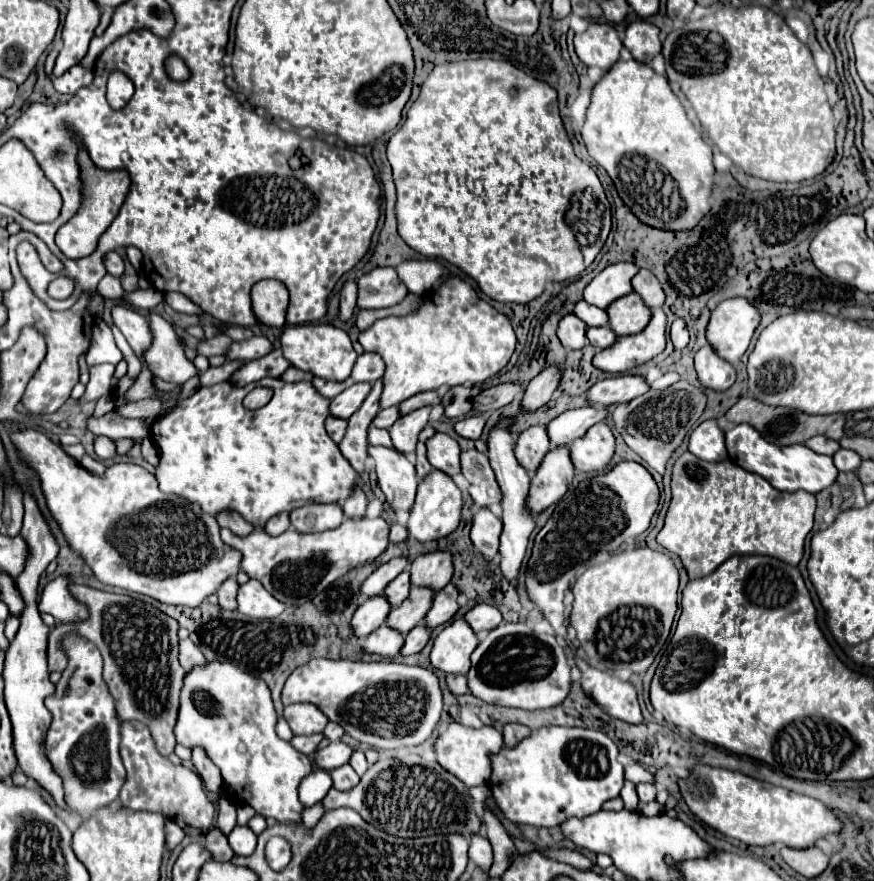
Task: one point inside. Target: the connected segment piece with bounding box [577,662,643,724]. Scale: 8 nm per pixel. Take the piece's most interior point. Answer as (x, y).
(619, 699)

